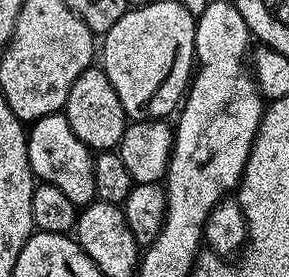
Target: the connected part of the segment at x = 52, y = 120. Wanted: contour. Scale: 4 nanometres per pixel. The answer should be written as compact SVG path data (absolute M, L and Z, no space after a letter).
M64 114L48 115L37 119L27 131L29 140L29 164L34 176L42 183L55 185L76 207L83 208L97 199L95 193L95 173L93 172L94 152L71 133Z

